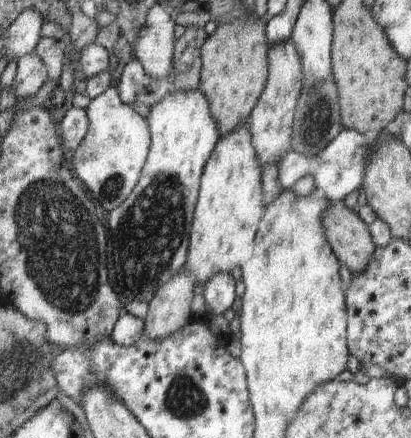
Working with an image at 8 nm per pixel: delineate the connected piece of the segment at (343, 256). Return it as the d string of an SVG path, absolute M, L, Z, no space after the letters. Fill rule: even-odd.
M338 202L330 203L322 214L322 226L339 264L346 265L352 276L364 272L376 247L369 226L360 219L357 211Z

